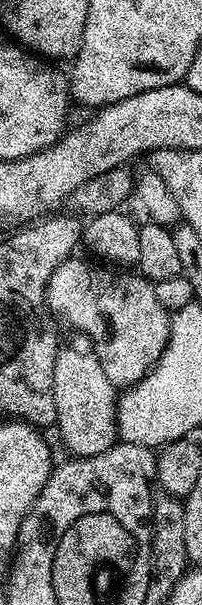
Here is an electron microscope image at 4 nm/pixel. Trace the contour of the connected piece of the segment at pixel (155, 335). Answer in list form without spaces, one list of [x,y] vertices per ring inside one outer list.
[[[78,257],[63,259],[51,271],[45,282],[45,305],[50,305],[64,325],[90,338],[92,353],[115,388],[133,388],[162,359],[170,340],[171,315],[156,300],[153,285],[141,273],[107,268]]]

